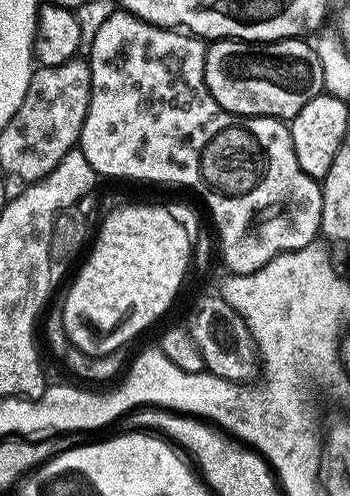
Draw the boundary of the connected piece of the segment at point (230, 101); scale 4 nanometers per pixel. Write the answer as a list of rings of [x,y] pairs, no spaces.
[[[213,39],[208,42],[209,50],[205,53],[205,89],[212,104],[236,117],[275,117],[288,118],[301,108],[307,97],[305,84],[309,81],[309,65],[293,53],[292,44],[285,41],[235,41],[232,39]]]

